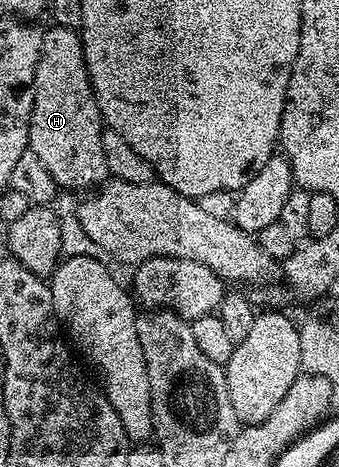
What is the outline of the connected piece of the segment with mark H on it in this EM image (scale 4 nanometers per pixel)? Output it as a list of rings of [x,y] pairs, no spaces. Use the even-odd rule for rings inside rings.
[[[54,25],[48,28],[43,31],[41,53],[37,61],[35,100],[31,110],[31,124],[27,130],[27,142],[30,151],[37,153],[39,163],[45,165],[45,169],[53,177],[56,188],[68,187],[71,191],[87,193],[102,187],[109,179],[103,148],[105,124],[99,113],[99,103],[95,100],[95,90],[91,88],[91,79],[87,76],[87,62],[80,32]]]

